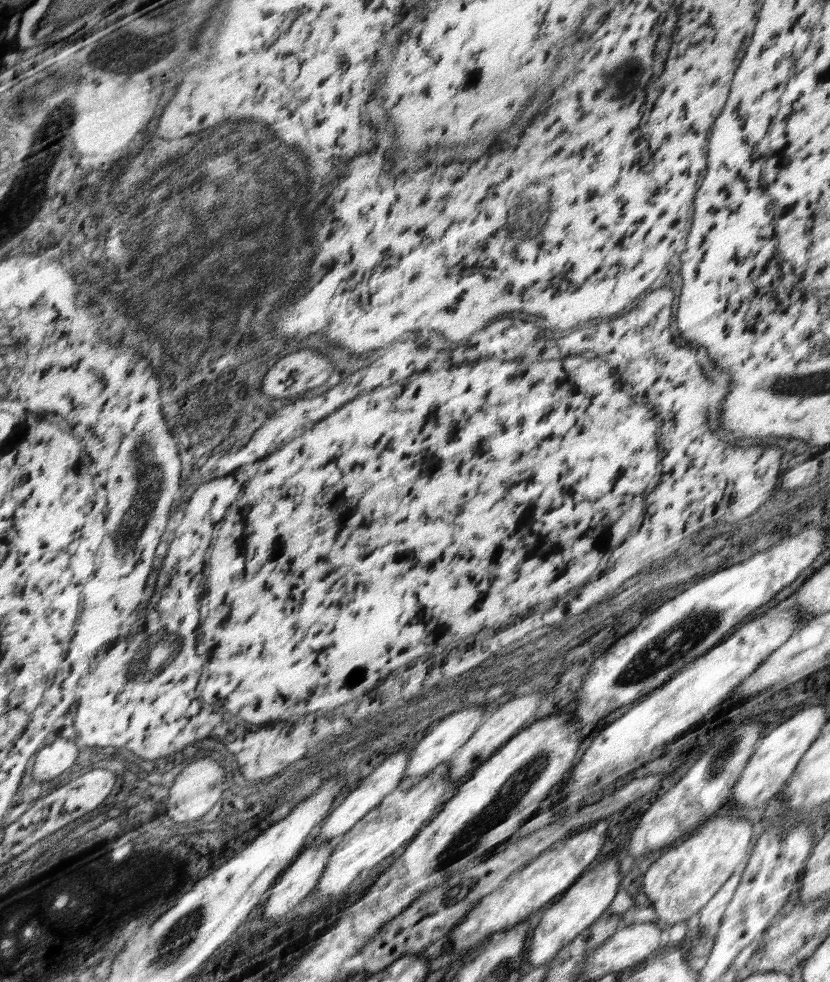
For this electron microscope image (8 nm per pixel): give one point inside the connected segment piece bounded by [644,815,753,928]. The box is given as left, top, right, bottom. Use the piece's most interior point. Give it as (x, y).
(687, 875)

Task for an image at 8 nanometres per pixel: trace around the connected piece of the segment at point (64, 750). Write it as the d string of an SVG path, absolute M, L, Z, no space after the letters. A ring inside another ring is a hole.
M66 738L56 740L38 754L38 762L34 770L36 782L46 782L62 776L66 770L70 770L76 764L78 758L80 758L80 748L76 746L74 740L66 740Z

